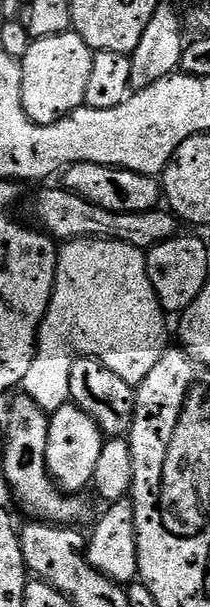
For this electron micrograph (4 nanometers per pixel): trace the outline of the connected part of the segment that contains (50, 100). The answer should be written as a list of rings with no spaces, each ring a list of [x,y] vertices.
[[[68,32],[34,39],[21,59],[21,104],[29,120],[48,126],[61,120],[65,115],[73,113],[74,110],[80,109],[85,100],[85,88],[89,85],[89,72],[93,72],[94,59],[95,54],[91,47],[87,46],[85,40],[81,40],[81,36],[77,33]]]

